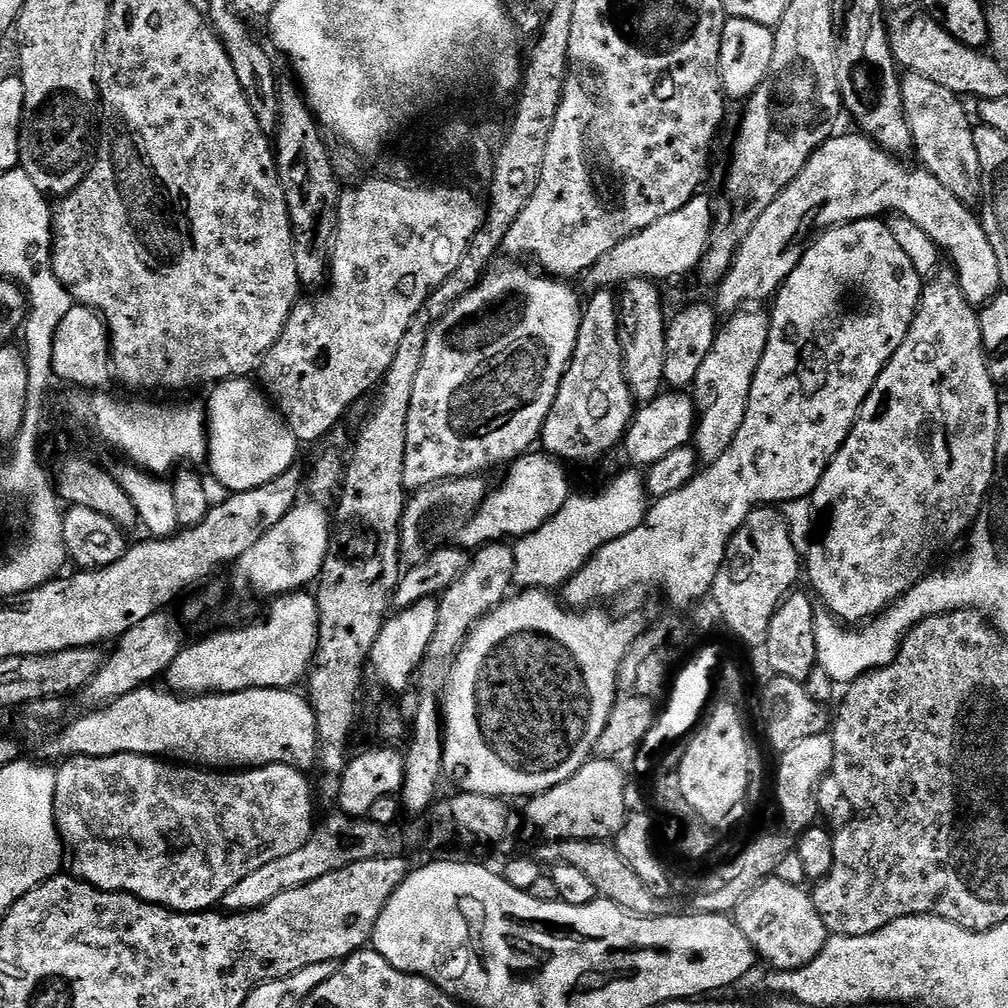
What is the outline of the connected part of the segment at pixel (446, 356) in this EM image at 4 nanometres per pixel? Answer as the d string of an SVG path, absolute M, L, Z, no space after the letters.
M508 262L505 268L495 268L485 272L483 279L475 288L470 289L462 298L458 298L458 302L454 302L454 306L450 306L450 310L432 327L426 338L426 350L422 353L422 367L418 370L418 378L414 378L414 398L410 398L410 418L408 419L406 458L404 459L405 489L415 490L443 480L457 480L463 476L484 474L487 473L487 468L492 468L495 464L504 466L515 460L517 456L525 455L537 443L546 418L550 414L550 406L554 406L558 386L562 382L564 371L568 369L568 364L572 360L578 338L582 300L576 297L575 290L568 285L571 283L541 274L531 267L517 266L515 263Z

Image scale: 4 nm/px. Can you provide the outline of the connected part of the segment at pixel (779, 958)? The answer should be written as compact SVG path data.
M775 878L763 880L735 910L736 925L746 934L761 961L773 969L798 970L806 962L814 962L826 946L830 933L814 910L811 895L801 886L790 886Z

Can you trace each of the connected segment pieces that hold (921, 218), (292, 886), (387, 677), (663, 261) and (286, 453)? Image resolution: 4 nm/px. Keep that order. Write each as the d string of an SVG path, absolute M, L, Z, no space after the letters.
M863 134L840 135L832 135L813 154L810 162L806 162L802 174L798 174L798 178L794 178L794 182L790 182L790 186L786 186L786 190L782 190L782 194L778 194L778 198L774 198L774 202L770 202L766 210L762 210L758 222L754 222L754 226L746 234L744 241L740 243L730 270L715 289L717 292L714 308L717 313L739 312L747 305L744 304L747 300L771 301L794 270L794 266L798 266L798 262L804 256L805 247L810 237L817 231L816 223L819 220L821 224L819 227L827 230L837 228L840 224L852 224L856 220L884 218L889 214L899 214L910 218L910 222L915 222L920 229L926 230L926 234L930 234L932 241L937 244L947 259L948 256L952 259L950 264L956 277L960 279L960 289L962 294L966 294L966 302L974 306L983 306L1001 295L998 257L994 255L994 246L990 246L990 238L986 238L986 230L981 217L977 213L975 216L972 213L975 211L969 205L954 198L954 194L950 194L950 190L946 190L946 186L942 186L942 182L938 182L938 178L931 176L924 167L911 168L910 165L904 164L908 162L882 150L867 136Z
M333 810L324 821L313 827L312 833L290 854L278 858L274 862L254 870L238 886L226 890L222 901L223 911L249 912L258 910L258 906L266 906L266 902L278 898L278 894L286 894L286 890L298 890L298 886L306 886L318 878L326 878L326 874L334 874L334 870L346 870L346 866L354 866L354 862L366 862L374 858L390 858L401 855L400 824L377 824L369 818L348 816L345 812Z
M433 598L414 602L409 608L401 608L395 614L389 615L384 621L382 630L374 642L372 652L368 656L370 672L376 675L376 680L388 692L404 692L408 683L413 683L414 677L420 671L424 655L428 652L430 638L434 638L434 629L438 626L439 599Z
M697 194L693 200L686 202L686 206L682 206L682 210L666 214L666 218L646 226L646 230L634 232L618 242L610 254L602 254L602 258L598 258L598 262L594 262L594 266L590 266L582 277L585 293L608 290L613 287L611 284L620 286L629 280L661 282L684 276L690 271L693 273L708 248L713 231L712 204L704 194Z
M233 378L222 380L211 389L212 397L206 403L206 427L208 430L208 454L206 464L209 464L211 475L228 488L229 493L254 490L258 486L266 486L278 474L297 463L296 435L288 429L279 412L270 403L267 395L248 378Z

